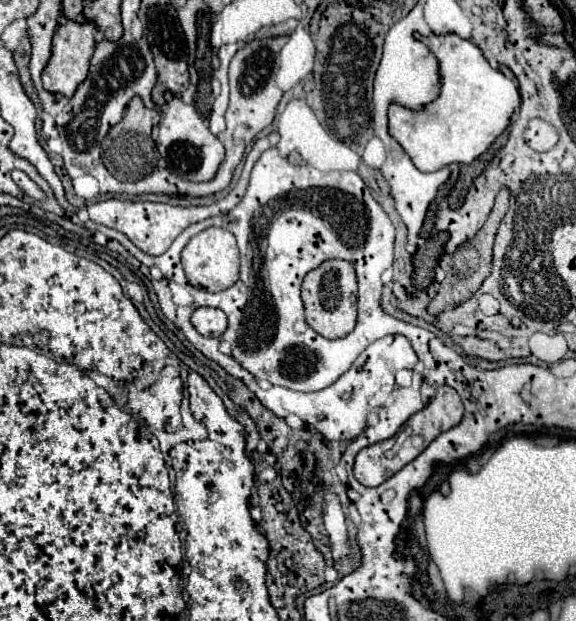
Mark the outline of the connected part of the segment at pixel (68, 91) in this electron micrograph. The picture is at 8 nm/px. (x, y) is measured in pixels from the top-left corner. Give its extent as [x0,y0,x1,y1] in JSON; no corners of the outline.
[42,20,96,98]

